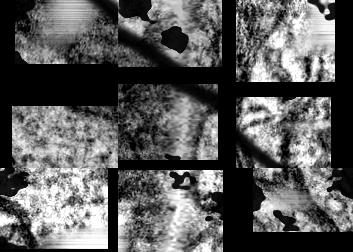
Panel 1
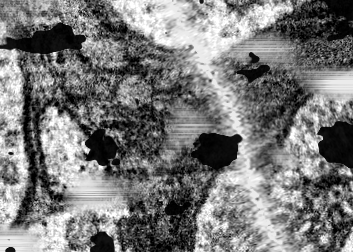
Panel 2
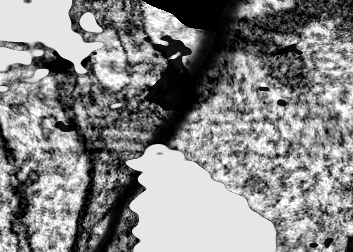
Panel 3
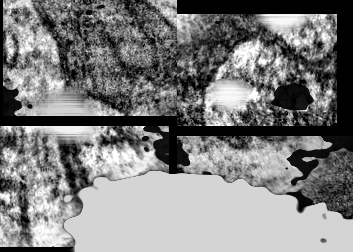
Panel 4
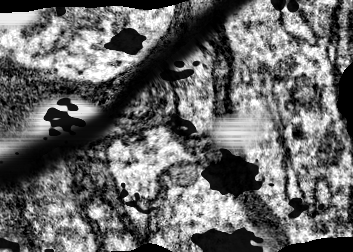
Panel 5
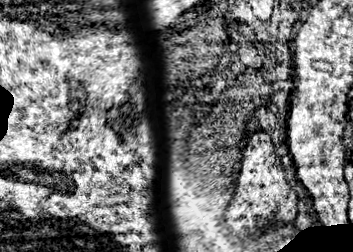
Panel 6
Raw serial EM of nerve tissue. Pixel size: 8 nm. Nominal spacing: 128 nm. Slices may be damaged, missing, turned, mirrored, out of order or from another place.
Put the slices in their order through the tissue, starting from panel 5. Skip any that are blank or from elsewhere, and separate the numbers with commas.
5, 4, 2, 1, 6, 3

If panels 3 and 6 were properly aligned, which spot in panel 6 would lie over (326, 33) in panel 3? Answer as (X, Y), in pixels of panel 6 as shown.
(58, 12)

